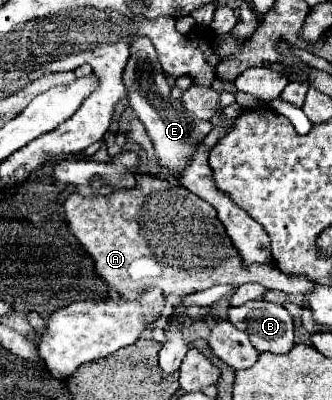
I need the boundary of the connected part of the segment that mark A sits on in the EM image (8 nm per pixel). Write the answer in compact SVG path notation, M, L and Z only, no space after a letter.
M138 174L138 186L126 190L112 190L110 194L82 196L78 192L72 192L64 202L64 210L70 232L90 254L96 274L126 300L134 300L138 298L138 294L142 294L142 290L154 286L162 288L164 296L176 298L186 296L190 292L212 288L216 284L230 284L236 288L246 282L258 282L268 290L280 290L286 294L306 294L314 288L314 282L306 280L304 276L282 274L272 264L246 266L238 250L234 250L226 234L226 228L222 228L222 222L218 226L216 210L184 186L178 186L174 182L170 184L168 180L158 178L154 174Z

